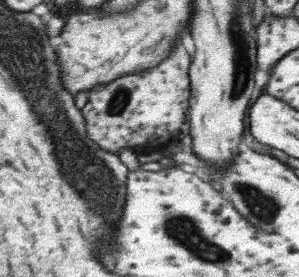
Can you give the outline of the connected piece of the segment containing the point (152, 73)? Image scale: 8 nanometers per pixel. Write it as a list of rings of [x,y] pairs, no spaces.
[[[179,43],[171,53],[173,57],[165,59],[163,65],[123,77],[107,87],[95,89],[85,105],[83,113],[89,121],[89,137],[101,145],[101,149],[111,153],[121,153],[121,149],[132,149],[147,143],[165,145],[179,138],[181,125],[187,122],[190,115],[192,99],[192,81],[190,78],[191,57],[187,49]]]

